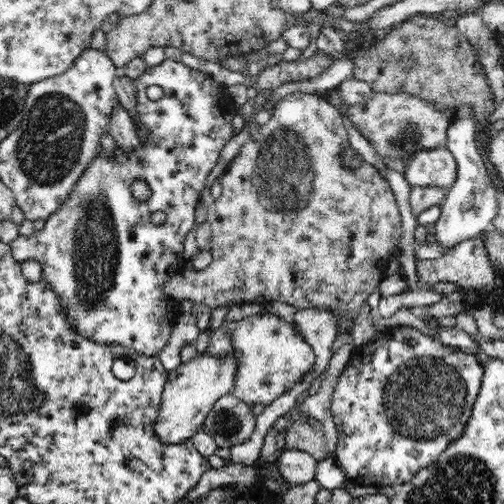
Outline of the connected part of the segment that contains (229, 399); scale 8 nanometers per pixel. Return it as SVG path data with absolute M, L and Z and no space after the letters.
M232 392L223 395L205 418L206 433L222 448L230 448L246 442L256 426L252 406L240 401Z

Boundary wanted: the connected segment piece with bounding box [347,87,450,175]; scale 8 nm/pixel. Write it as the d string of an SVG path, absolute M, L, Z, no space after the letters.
M399 87L398 91L373 91L370 97L372 99L363 105L348 107L347 118L376 149L378 158L390 169L404 175L409 158L414 157L416 153L438 146L446 148L450 116L437 110L432 102L410 94L404 87Z

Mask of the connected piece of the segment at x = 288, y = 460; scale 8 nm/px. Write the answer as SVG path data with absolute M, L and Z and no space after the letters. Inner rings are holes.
M286 449L280 453L277 458L278 468L290 486L315 480L318 459L301 450Z

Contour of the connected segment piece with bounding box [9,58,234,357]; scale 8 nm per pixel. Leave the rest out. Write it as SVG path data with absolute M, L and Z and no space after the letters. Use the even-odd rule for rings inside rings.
M166 58L166 60L162 62L162 65L147 67L145 72L136 80L136 113L140 114L142 124L146 126L144 132L146 132L146 141L150 141L150 144L144 146L144 148L140 148L140 150L138 150L136 154L132 154L130 158L124 156L124 154L120 154L120 152L116 154L114 160L108 160L108 158L104 158L104 156L98 156L98 158L94 156L94 158L91 159L90 166L86 166L86 170L82 172L82 176L80 176L78 182L74 184L74 188L70 190L70 196L62 202L62 206L58 206L58 210L55 210L54 214L48 216L45 220L44 227L41 230L36 230L36 232L29 237L24 237L23 235L18 236L18 238L9 242L9 245L12 256L18 263L28 262L29 260L40 263L42 267L42 278L51 286L51 290L54 290L54 293L58 294L60 310L63 310L63 316L66 316L66 322L68 322L68 326L71 326L72 334L78 334L79 337L90 339L92 342L98 342L102 345L122 346L149 357L156 357L162 349L168 347L175 320L182 314L181 302L166 295L166 282L174 276L184 276L188 272L186 269L187 262L183 254L184 240L186 240L186 235L190 232L194 224L195 208L201 190L206 186L205 182L208 180L208 174L210 174L212 168L216 166L222 148L226 146L226 143L234 135L232 132L233 126L230 121L233 108L226 85L222 85L214 80L208 73L200 72L200 70L192 70L192 68L188 68L188 66L185 66L180 61ZM152 84L160 86L163 90L163 97L159 100L151 100L148 95L146 95L146 88L152 86ZM134 180L145 180L148 183L151 193L145 201L136 201L136 199L132 197L130 186L132 186ZM154 212L164 212L164 214L166 214L164 223L161 225L152 224L150 216L152 216Z

